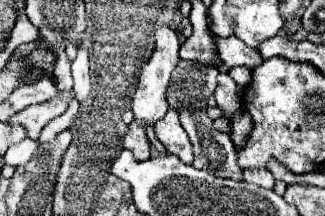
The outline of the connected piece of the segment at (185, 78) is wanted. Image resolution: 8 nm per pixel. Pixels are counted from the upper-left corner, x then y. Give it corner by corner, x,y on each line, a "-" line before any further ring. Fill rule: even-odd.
180,60
178,66
174,68
174,74
170,76
170,84
166,90
166,100
168,106
174,106
180,114
180,124
186,130
192,146
194,146
194,162
192,166
198,170
210,170
216,176
222,178
232,178
232,180
242,180
242,168
236,162
236,150
230,140
230,134
222,134
214,130
212,118
206,112
206,100
208,96
214,94
216,90
216,68
208,66
198,66
198,62
188,62

